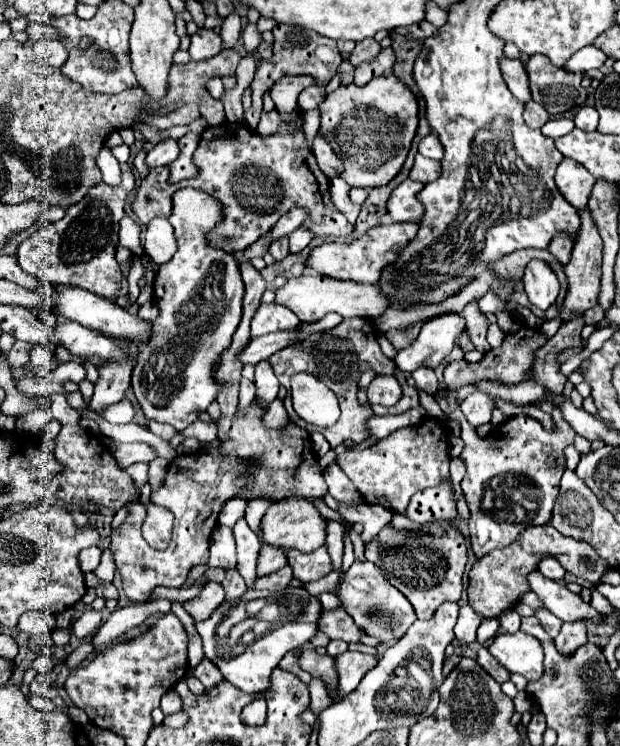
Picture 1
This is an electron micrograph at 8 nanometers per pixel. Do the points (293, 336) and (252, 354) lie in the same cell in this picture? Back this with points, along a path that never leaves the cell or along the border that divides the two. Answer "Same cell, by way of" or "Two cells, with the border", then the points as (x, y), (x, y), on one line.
Same cell, by way of (260, 343)

